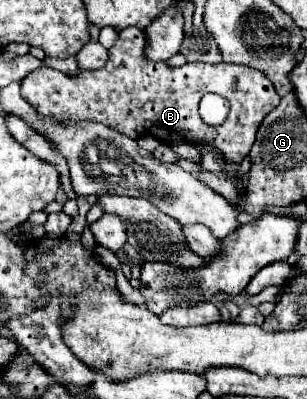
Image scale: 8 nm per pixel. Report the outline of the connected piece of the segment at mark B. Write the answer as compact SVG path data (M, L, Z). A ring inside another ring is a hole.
M126 28L118 34L116 44L108 50L110 56L108 56L106 66L102 66L100 70L92 70L92 72L80 72L78 76L66 76L54 68L36 70L34 74L26 76L22 82L22 98L42 118L52 118L62 124L74 124L74 122L86 122L86 120L102 122L104 126L110 126L112 130L124 136L130 136L134 140L138 140L140 136L154 136L166 142L168 146L178 144L178 142L210 144L216 150L220 150L220 154L228 162L240 164L248 156L254 144L254 138L256 138L256 130L262 124L264 116L270 114L280 102L280 96L274 90L272 82L262 72L250 70L242 64L220 62L220 64L184 64L180 68L170 68L164 62L146 60L144 46L146 46L144 32L138 28ZM208 92L216 92L230 102L230 114L220 126L204 124L204 120L198 114L200 98Z

